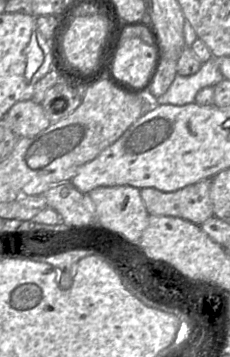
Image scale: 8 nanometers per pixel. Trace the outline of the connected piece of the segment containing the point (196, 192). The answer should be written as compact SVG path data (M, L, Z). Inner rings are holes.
M204 179L174 192L143 188L140 195L149 215L172 216L201 225L213 216L210 189L211 179Z

